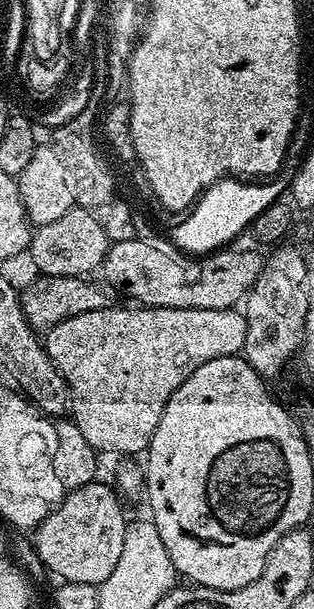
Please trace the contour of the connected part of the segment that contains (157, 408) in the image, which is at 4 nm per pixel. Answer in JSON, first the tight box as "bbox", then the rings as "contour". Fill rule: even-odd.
{"bbox":[44,305,246,457],"contour":[[[111,305],[104,309],[80,313],[76,317],[68,317],[57,323],[52,330],[45,332],[44,335],[44,346],[48,357],[54,362],[54,366],[64,377],[67,389],[70,390],[69,410],[72,412],[72,421],[76,425],[76,429],[80,429],[80,433],[84,433],[84,441],[88,441],[88,445],[92,445],[95,451],[99,453],[115,451],[118,455],[126,455],[122,457],[138,457],[134,455],[140,454],[139,456],[141,456],[149,448],[152,437],[156,433],[156,425],[160,425],[160,417],[164,413],[172,393],[176,393],[176,389],[180,389],[180,385],[184,385],[184,381],[188,377],[192,377],[192,373],[196,373],[196,369],[200,369],[200,365],[204,365],[216,357],[239,354],[246,340],[245,314],[234,307],[225,307],[224,309],[164,309],[163,307],[144,307],[141,305],[130,306],[134,307]]]}

